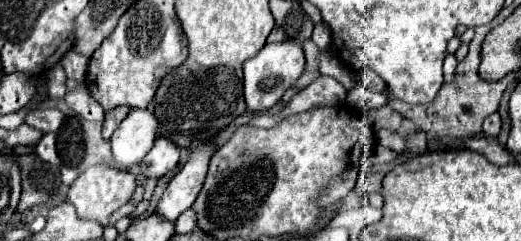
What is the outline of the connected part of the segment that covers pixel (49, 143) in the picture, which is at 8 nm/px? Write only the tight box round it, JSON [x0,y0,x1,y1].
[35,134,61,164]

